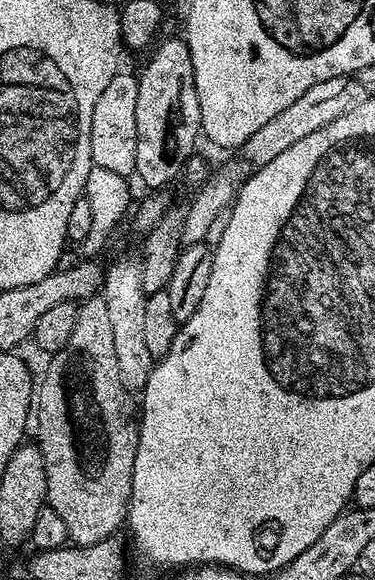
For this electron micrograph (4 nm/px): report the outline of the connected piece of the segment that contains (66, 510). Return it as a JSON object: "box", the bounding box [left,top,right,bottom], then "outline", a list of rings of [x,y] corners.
{"box":[34,295,140,545],"outline":[[[93,295],[79,302],[76,318],[74,319],[74,331],[70,331],[70,339],[62,351],[51,354],[48,370],[44,378],[38,381],[38,396],[34,401],[34,425],[37,425],[36,433],[38,444],[42,451],[42,459],[46,459],[46,487],[48,488],[47,508],[58,511],[58,515],[66,523],[66,531],[69,538],[78,545],[96,545],[102,539],[119,534],[122,526],[128,519],[128,504],[132,494],[132,480],[134,479],[134,455],[138,455],[138,443],[140,442],[140,426],[138,424],[138,405],[132,402],[133,394],[122,383],[118,375],[118,355],[114,351],[114,331],[110,328],[110,311],[106,311],[106,303],[103,296]]]}

